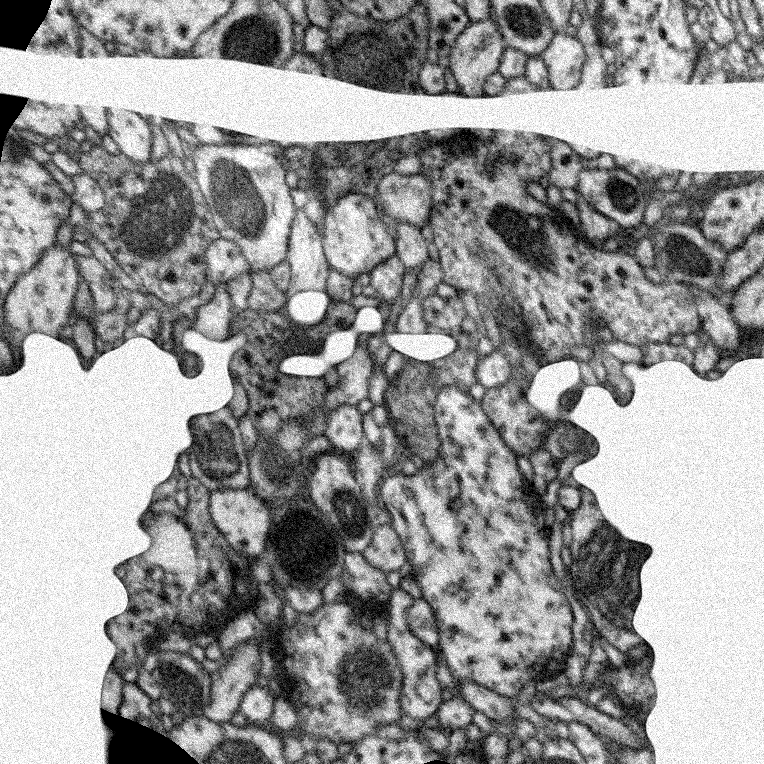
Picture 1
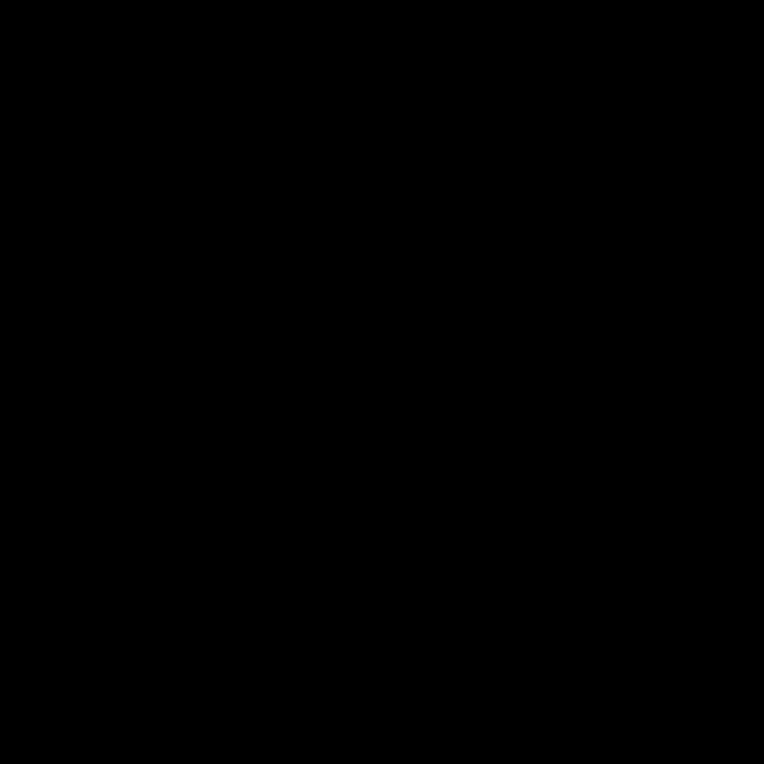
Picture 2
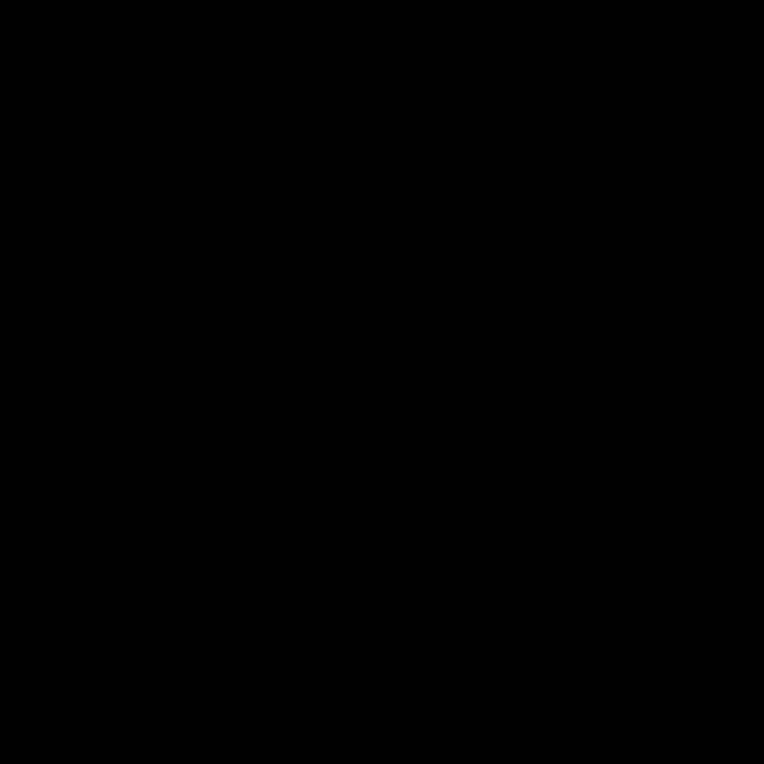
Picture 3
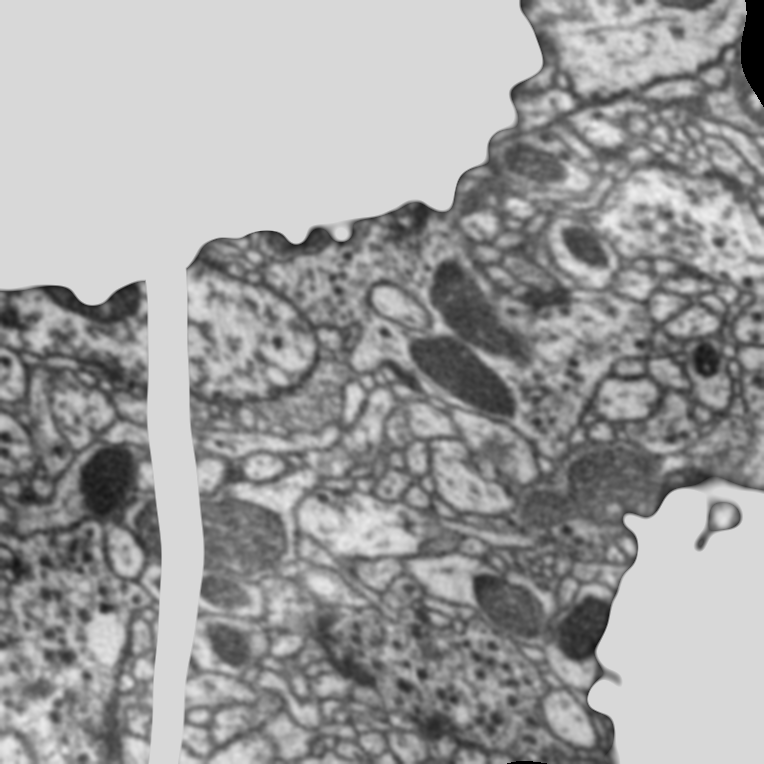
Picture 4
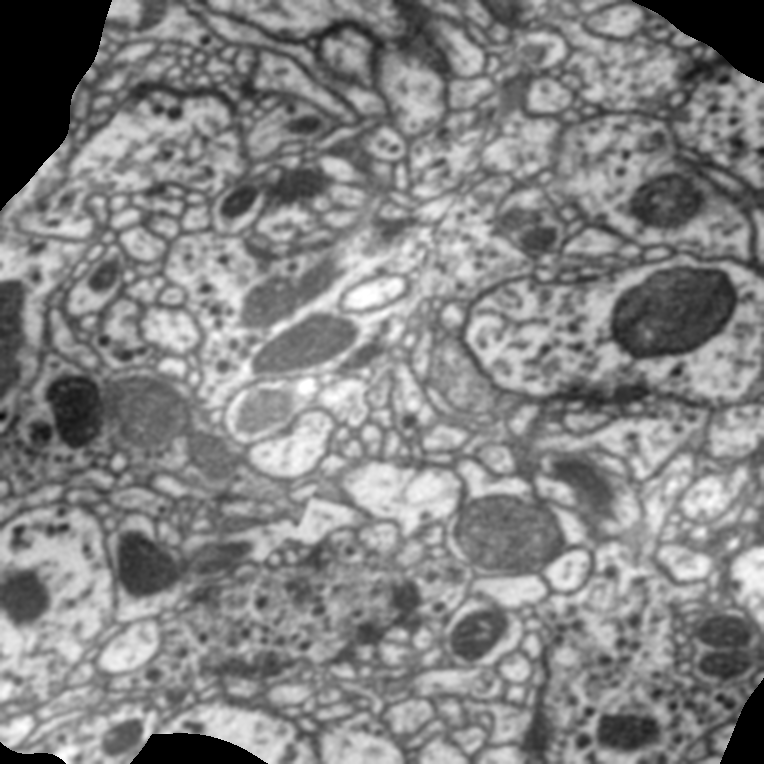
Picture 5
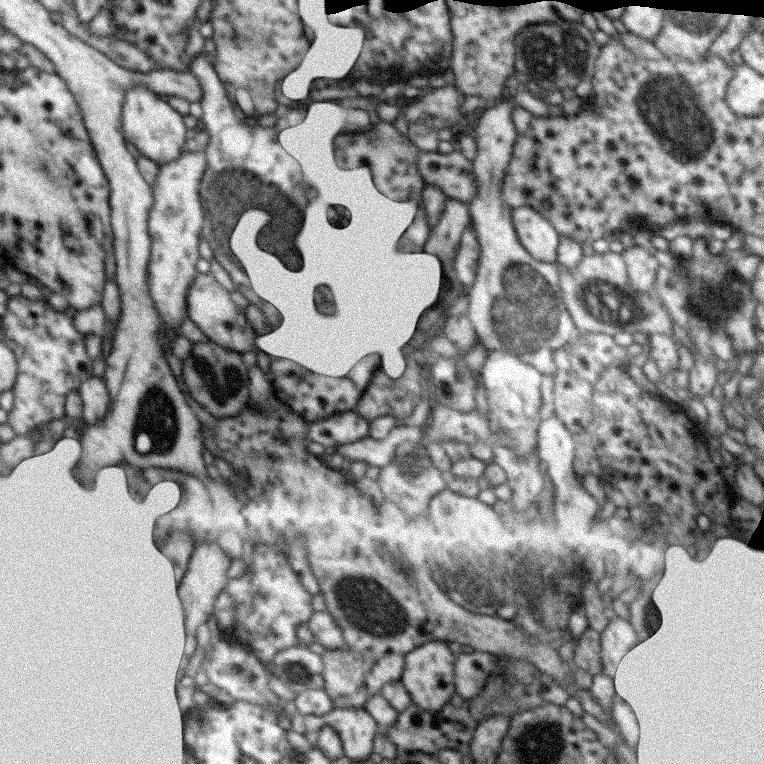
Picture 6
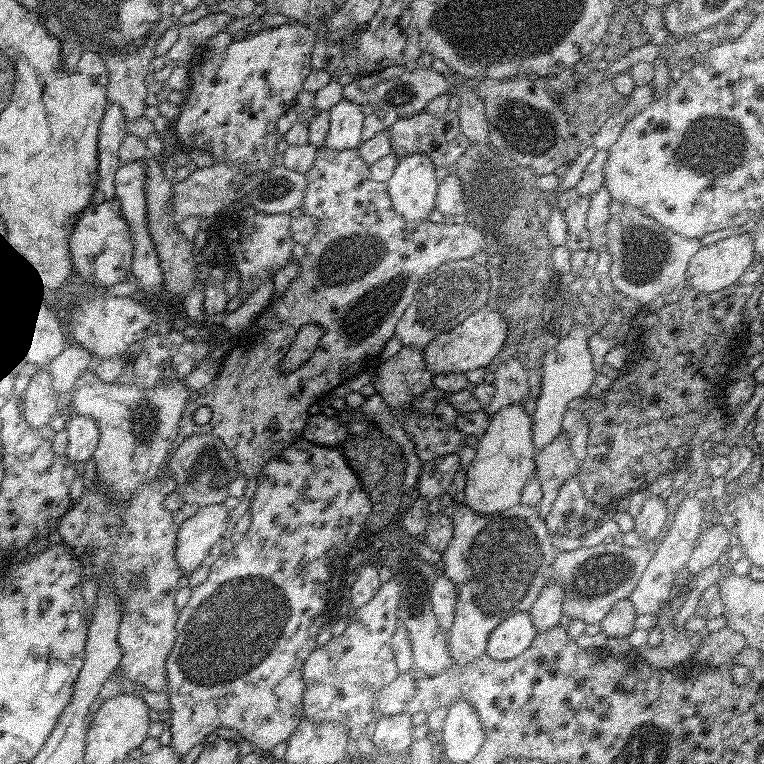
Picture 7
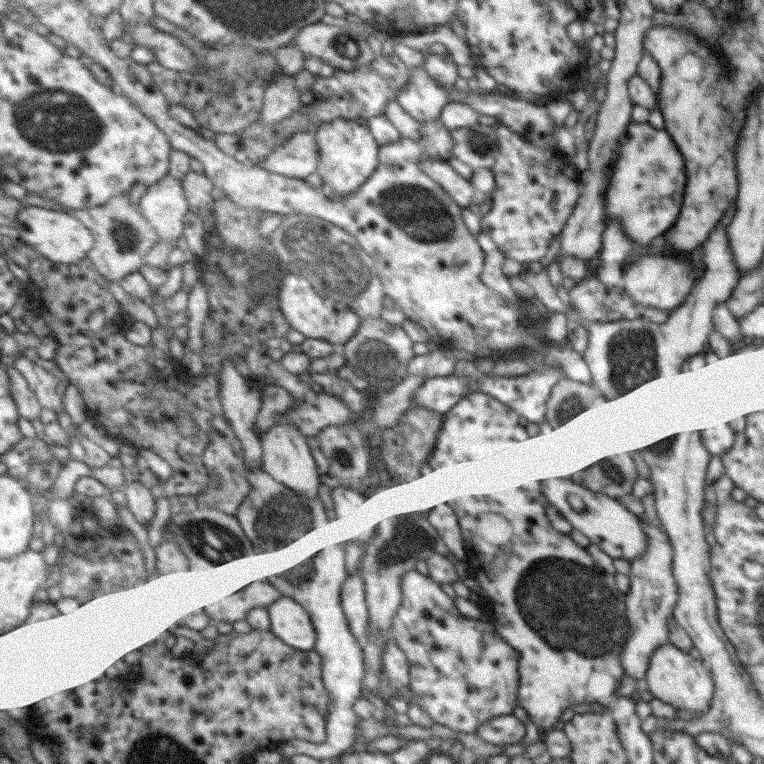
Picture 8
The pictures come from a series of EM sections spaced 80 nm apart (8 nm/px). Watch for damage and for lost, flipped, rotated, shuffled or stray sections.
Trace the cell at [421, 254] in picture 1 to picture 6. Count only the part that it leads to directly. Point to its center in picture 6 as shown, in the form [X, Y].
[409, 478]

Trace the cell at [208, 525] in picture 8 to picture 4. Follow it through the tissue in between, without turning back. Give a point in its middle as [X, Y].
[226, 643]

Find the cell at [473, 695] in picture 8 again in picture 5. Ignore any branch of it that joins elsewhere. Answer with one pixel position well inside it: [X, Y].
[647, 441]

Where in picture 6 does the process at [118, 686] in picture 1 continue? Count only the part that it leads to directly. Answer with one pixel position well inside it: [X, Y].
[640, 14]

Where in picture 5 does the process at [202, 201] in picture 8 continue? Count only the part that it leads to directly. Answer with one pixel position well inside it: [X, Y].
[139, 495]

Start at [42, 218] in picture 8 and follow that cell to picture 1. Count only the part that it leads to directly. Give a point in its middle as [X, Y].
[131, 132]

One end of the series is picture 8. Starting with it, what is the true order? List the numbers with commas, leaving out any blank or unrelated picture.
8, 6, 7, 5, 4, 1

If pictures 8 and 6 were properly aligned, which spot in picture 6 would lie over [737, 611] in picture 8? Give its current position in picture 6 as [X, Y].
[90, 198]

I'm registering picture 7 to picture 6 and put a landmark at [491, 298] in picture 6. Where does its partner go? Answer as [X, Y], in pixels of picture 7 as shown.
[468, 573]

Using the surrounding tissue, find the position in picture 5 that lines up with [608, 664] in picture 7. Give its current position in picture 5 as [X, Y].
[559, 669]

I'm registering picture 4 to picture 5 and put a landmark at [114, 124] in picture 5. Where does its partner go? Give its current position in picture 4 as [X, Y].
[752, 219]

